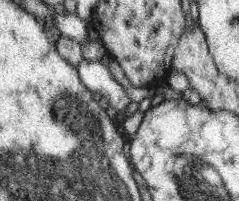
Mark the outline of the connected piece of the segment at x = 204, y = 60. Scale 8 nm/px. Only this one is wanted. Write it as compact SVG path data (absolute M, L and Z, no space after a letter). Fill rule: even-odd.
M200 30L191 32L191 36L183 34L173 53L172 69L186 74L190 88L194 88L202 100L211 100L219 68Z

